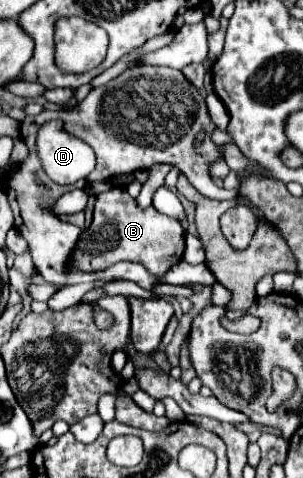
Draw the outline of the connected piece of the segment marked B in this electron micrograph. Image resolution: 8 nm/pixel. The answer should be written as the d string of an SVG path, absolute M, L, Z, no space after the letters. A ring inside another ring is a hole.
M113 186L97 196L93 224L77 242L73 266L83 272L97 272L113 266L119 260L131 260L143 264L151 274L161 276L181 260L183 248L185 230L177 218L157 212L153 206L139 208L137 200L131 198L123 186Z

